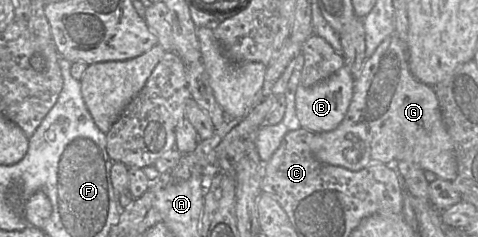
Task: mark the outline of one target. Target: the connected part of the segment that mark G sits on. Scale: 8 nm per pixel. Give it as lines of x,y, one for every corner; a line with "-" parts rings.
397,33
386,37
365,60
355,80
353,98
344,120
332,131
314,133
311,150
318,161
351,171
359,171
373,163
387,166
404,161
416,164
438,179
453,181
459,175
453,142
443,122
435,88
412,75
405,43

